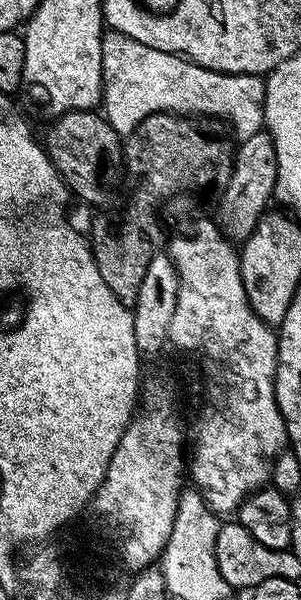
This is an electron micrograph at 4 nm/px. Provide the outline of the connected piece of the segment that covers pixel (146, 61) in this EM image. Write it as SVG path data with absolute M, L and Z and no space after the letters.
M115 31L105 32L102 39L102 67L102 109L121 138L128 137L142 119L155 113L199 115L224 123L232 121L230 129L237 142L250 139L250 135L258 135L264 129L263 76L220 73L183 56L146 47L146 43L138 43L138 39L130 39L130 35Z

